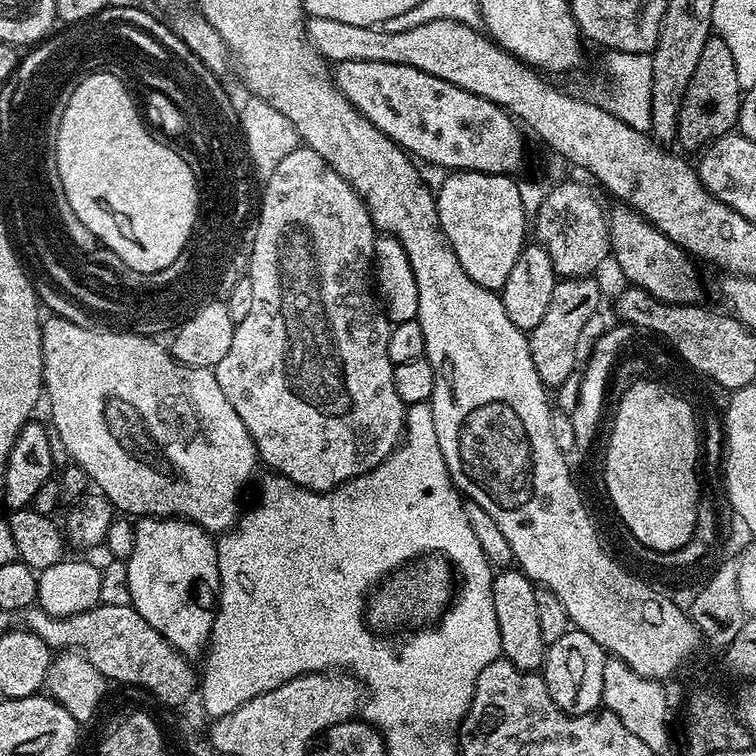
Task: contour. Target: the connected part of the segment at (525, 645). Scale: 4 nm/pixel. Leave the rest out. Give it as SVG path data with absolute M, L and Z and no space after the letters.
M508 566L497 571L492 577L494 594L494 614L498 614L498 634L503 659L509 660L518 670L535 672L544 667L546 645L538 622L538 605L534 594L537 585L519 567Z

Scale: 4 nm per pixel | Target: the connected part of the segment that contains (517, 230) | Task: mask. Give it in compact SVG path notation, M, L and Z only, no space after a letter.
M453 171L435 189L438 222L462 262L462 270L478 282L493 290L503 288L510 269L518 262L518 254L526 243L521 185L511 175L499 176L489 172Z

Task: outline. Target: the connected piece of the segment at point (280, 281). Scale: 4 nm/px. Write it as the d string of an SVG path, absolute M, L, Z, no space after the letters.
M298 146L290 154L286 154L286 158L282 158L282 162L274 166L274 172L263 186L265 188L264 197L260 200L260 221L255 221L254 224L256 237L253 238L247 270L247 276L254 286L254 299L250 314L246 314L246 318L236 324L230 350L226 350L222 362L215 366L216 381L218 386L222 386L222 394L226 394L230 406L234 406L238 418L242 418L242 426L246 426L256 447L259 463L263 467L265 464L273 473L282 475L303 488L309 488L312 492L328 492L339 484L353 480L355 476L365 476L378 467L399 446L404 430L406 405L402 398L398 398L398 390L394 390L394 365L390 362L388 349L392 324L384 315L384 309L374 291L372 251L376 245L378 230L372 224L364 199L353 190L350 182L346 182L346 178L342 178L338 170L329 168L322 154L306 146Z

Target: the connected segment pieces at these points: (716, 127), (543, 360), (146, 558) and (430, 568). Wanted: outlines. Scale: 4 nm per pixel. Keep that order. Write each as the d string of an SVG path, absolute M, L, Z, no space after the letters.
M709 35L706 46L702 46L698 66L694 66L694 75L690 77L682 106L678 110L678 144L684 148L700 150L720 136L729 135L737 127L740 118L741 95L738 70L734 70L734 54L730 54L730 46L726 46L720 36Z
M570 276L557 279L554 286L554 295L550 297L550 306L546 306L546 314L538 326L528 336L530 346L530 358L534 360L534 370L538 370L538 378L543 382L545 388L555 390L570 378L572 372L577 371L576 355L580 352L580 339L584 336L584 331L588 328L588 323L592 320L592 315L600 308L600 284L592 276Z
M143 515L135 521L134 527L136 530L134 550L126 561L131 605L182 655L189 658L195 658L196 655L199 657L212 639L212 623L216 617L216 606L220 594L217 541L213 533L183 518Z
M420 548L420 552L404 556L400 564L392 564L388 572L380 572L380 576L360 592L360 624L364 624L364 632L368 632L376 644L388 644L392 652L400 652L400 648L408 648L416 636L444 628L444 620L448 620L448 612L456 608L464 584L468 584L468 580L464 580L460 564L448 556L448 548Z

